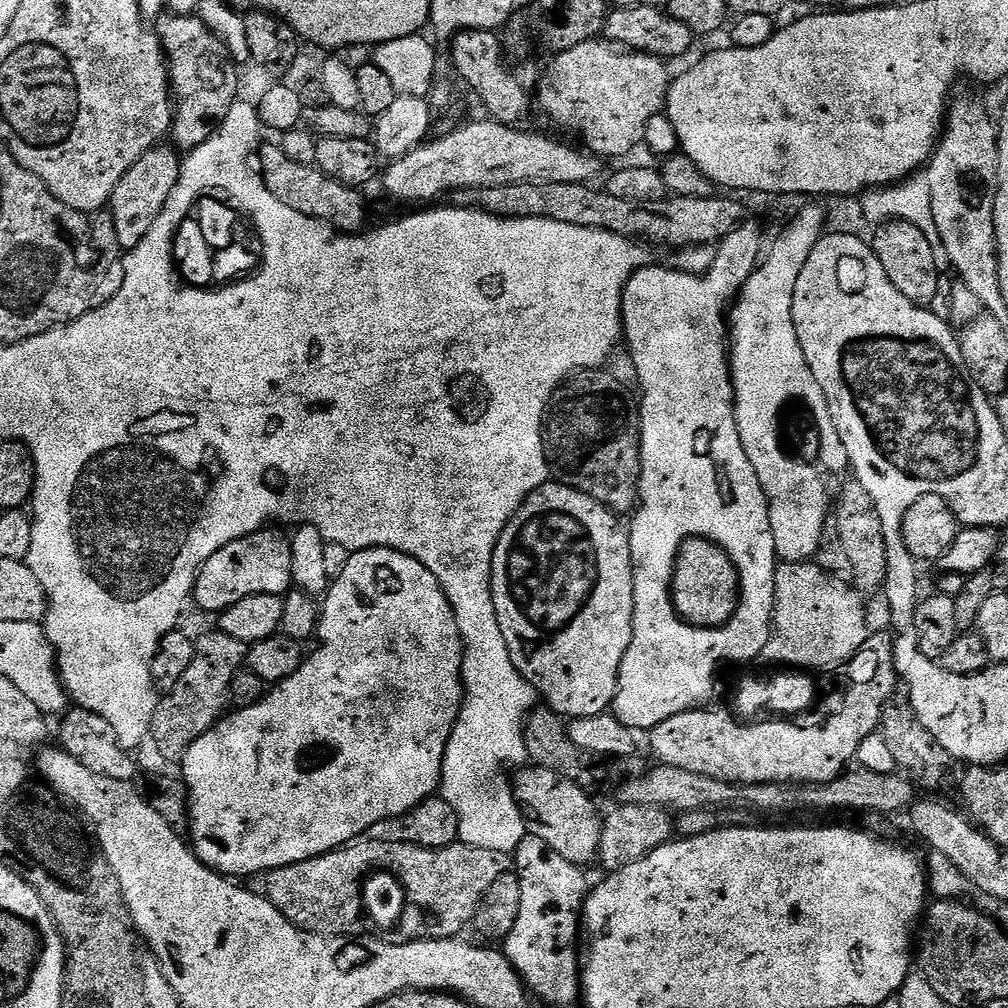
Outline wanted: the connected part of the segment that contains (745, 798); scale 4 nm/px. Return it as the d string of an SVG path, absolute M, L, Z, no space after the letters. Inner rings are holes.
M657 763L655 767L649 767L643 776L625 779L619 785L619 803L638 806L655 804L658 808L675 810L677 813L702 808L721 810L720 808L743 806L745 809L769 808L772 812L780 812L783 808L814 808L820 812L834 808L854 808L862 810L861 813L864 814L889 814L888 812L900 812L904 807L905 811L914 800L911 780L900 774L874 774L862 767L857 767L856 772L845 770L825 784L731 784L718 778L706 778L706 774L690 774L690 770L678 770L678 766Z

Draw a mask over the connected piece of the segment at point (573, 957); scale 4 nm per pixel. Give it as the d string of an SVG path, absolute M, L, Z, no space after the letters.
M526 834L514 853L514 871L522 886L522 907L518 909L518 922L514 922L514 930L510 930L502 942L502 951L533 997L541 996L552 1004L572 1004L575 1000L577 1003L582 996L578 955L580 925L584 902L590 891L590 883L584 877L585 869L566 862L566 858L550 850L542 838Z

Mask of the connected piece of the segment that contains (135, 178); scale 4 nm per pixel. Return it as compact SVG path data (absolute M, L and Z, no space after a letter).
M157 146L142 154L142 158L138 158L138 162L134 162L134 166L130 166L126 174L122 174L122 182L118 182L114 190L110 201L110 215L114 222L114 234L118 234L121 249L136 248L138 242L146 238L158 214L162 214L174 186L178 186L182 163L181 153L175 147L164 147Z

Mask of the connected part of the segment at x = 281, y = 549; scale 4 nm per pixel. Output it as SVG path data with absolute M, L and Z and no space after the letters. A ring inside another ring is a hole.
M276 526L260 528L246 538L238 538L230 542L230 546L222 546L201 566L196 575L196 585L192 588L194 604L204 612L221 614L244 598L251 595L276 595L283 597L293 587L292 559L290 558L291 539L283 536Z

